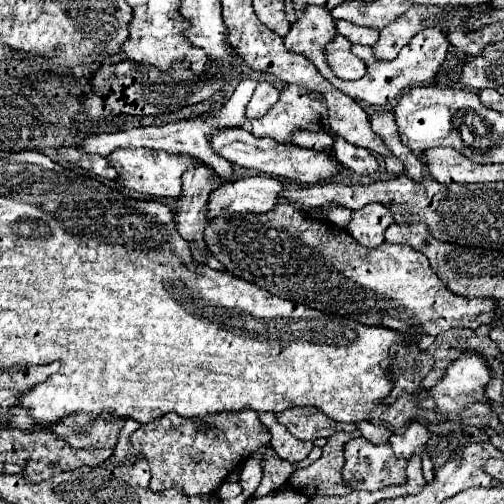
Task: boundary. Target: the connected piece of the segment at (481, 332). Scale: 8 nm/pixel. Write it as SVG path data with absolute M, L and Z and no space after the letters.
M481 325L479 329L449 329L439 337L435 337L435 341L429 347L429 355L433 355L435 363L429 375L423 379L421 387L423 389L433 387L445 375L447 365L453 359L457 359L459 351L475 349L475 351L481 351L489 361L489 355L495 355L499 351L497 345L489 339L489 331L491 331L489 325Z

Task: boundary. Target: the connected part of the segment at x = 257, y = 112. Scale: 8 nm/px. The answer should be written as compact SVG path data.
M259 81L249 105L247 105L247 117L249 119L259 119L265 115L265 111L269 111L275 103L279 101L279 91L273 87L273 83L269 81Z

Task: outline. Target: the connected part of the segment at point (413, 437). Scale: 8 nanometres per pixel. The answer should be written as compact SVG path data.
M411 423L405 433L401 435L391 435L389 445L393 447L395 457L399 459L409 459L413 453L421 451L425 447L425 441L429 439L429 431L421 423Z

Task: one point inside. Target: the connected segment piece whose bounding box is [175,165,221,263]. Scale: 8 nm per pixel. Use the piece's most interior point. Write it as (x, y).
(191, 221)

